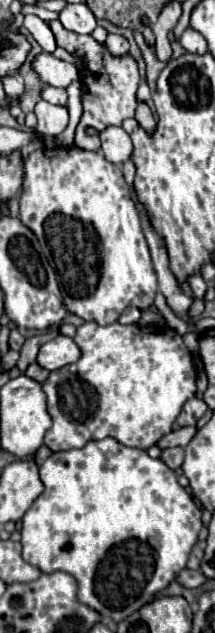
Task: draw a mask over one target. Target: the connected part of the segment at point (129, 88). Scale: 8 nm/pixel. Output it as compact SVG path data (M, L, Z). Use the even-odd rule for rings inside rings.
M49 21L47 25L55 33L55 39L57 39L59 47L67 49L69 53L81 55L85 59L85 69L83 69L85 71L85 77L83 77L83 117L81 117L81 121L77 125L75 145L81 147L81 149L99 151L99 147L101 147L99 137L87 135L87 129L91 127L95 131L101 131L107 125L121 125L123 119L135 115L135 107L137 107L135 91L139 87L137 63L129 55L127 57L113 57L113 55L109 55L105 45L97 43L91 35L71 33L71 31L63 29L63 25L59 21Z

